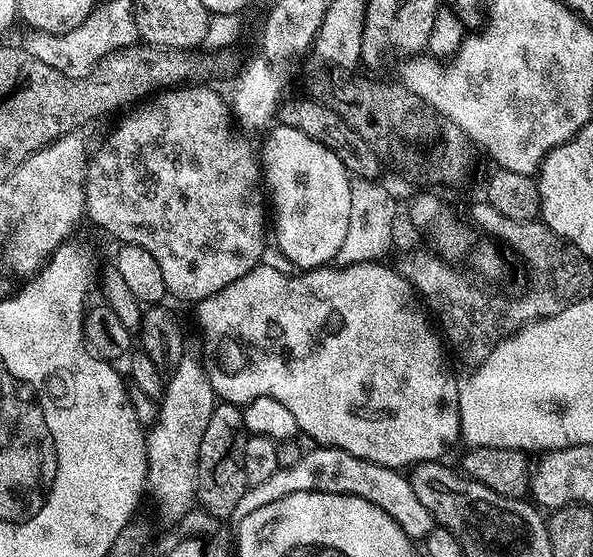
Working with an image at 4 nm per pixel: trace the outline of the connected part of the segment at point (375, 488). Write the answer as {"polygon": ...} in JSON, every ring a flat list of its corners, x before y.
{"polygon":[[322,445,312,446,304,450,301,459,289,468,277,469,273,477,260,481,258,485,248,486,247,491,237,501,231,519,238,521,249,517,249,513,257,513,264,505,273,505,273,501,281,501,281,497,289,497,293,493,333,493,334,495,352,495,361,497,377,509,381,509,405,532,413,541,426,540,430,533,433,520,429,509,417,501,417,493,413,493,411,480,406,474,400,473,394,467,382,467,368,459,353,457,353,453,345,453,336,447]]}

